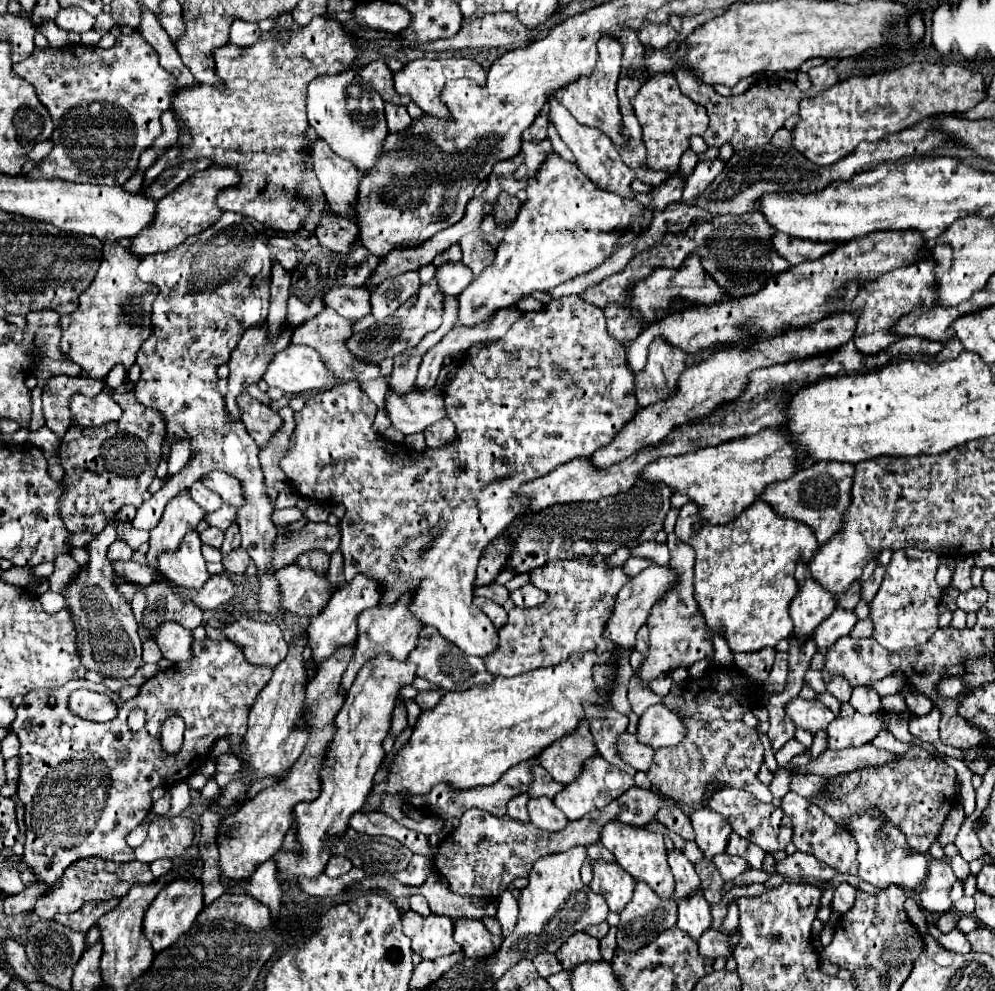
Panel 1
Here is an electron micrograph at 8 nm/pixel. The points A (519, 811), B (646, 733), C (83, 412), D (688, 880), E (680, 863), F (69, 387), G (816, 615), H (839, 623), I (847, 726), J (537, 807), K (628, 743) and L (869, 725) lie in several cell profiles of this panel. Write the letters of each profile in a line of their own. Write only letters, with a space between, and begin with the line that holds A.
A
B
C
D E
F
G
H
I L
J
K

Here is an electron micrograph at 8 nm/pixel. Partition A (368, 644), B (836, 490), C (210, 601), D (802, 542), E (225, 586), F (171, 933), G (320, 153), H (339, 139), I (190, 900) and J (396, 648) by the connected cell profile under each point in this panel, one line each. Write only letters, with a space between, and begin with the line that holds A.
A J
B
C E
D
F I
G
H

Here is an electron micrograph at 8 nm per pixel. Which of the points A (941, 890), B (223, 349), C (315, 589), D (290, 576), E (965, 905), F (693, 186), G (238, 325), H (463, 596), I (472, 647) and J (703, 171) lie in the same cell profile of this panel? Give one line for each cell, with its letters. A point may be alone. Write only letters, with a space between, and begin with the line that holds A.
A
B G
C D
E
F J
H I

